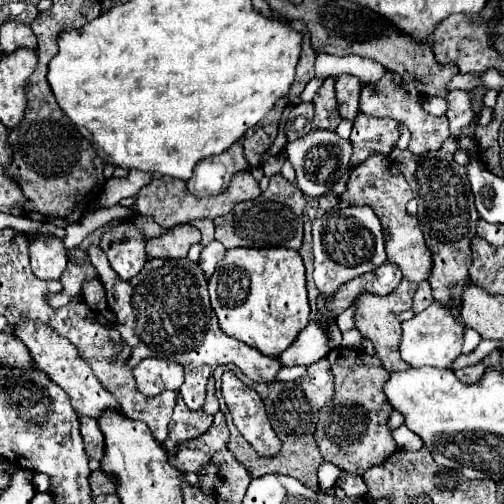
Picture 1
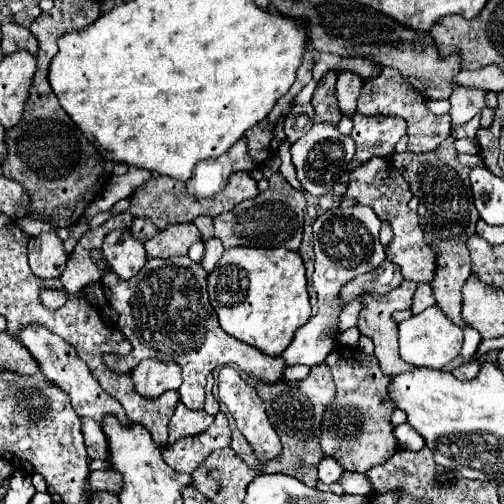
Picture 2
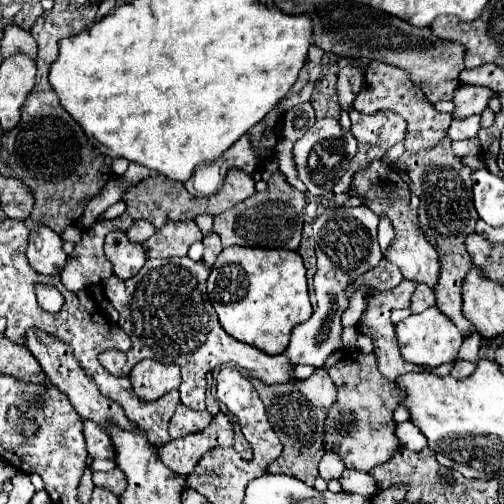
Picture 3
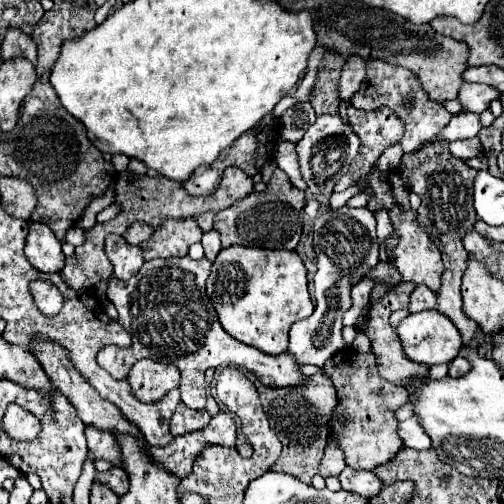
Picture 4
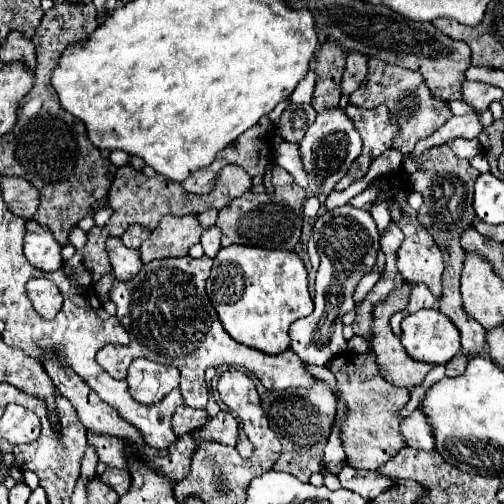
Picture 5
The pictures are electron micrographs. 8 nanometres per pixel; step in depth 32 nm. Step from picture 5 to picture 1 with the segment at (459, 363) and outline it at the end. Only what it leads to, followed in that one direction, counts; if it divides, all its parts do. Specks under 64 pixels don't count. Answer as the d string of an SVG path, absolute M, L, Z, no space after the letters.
M476 364L476 366L468 366L468 368L460 368L460 370L454 370L456 378L464 384L476 384L482 380L486 372L486 366L484 364Z

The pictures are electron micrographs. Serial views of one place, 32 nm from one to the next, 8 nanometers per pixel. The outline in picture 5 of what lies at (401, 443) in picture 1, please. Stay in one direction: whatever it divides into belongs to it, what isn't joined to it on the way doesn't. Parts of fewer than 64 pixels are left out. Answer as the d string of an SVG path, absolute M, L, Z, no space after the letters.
M414 410L414 414L400 424L400 434L406 440L406 446L416 448L416 450L434 450L434 438L432 430L424 420L424 414Z

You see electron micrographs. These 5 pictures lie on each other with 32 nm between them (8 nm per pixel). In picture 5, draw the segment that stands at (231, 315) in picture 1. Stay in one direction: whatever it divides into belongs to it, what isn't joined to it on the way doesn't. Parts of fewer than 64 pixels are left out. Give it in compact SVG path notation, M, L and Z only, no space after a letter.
M228 246L214 258L206 292L224 330L240 344L264 354L280 354L290 346L288 328L294 320L312 314L304 262L290 250L264 250L256 246Z

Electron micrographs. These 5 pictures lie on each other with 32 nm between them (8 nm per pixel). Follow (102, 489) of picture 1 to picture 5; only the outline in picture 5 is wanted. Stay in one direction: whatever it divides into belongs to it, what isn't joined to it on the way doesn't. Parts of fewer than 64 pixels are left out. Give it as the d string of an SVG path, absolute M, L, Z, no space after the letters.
M108 468L104 474L98 476L100 480L104 480L104 484L108 484L118 496L124 496L130 488L130 474L128 470L118 470L118 468Z

